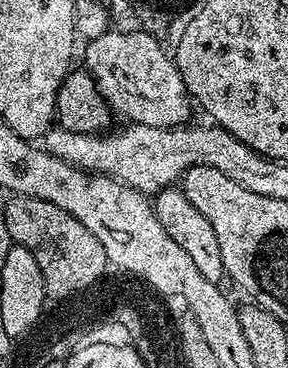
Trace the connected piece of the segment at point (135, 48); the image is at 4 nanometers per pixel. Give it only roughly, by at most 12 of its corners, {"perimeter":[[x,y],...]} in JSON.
{"perimeter":[[143,31],[82,48],[127,123],[181,127],[193,100],[174,58]]}

